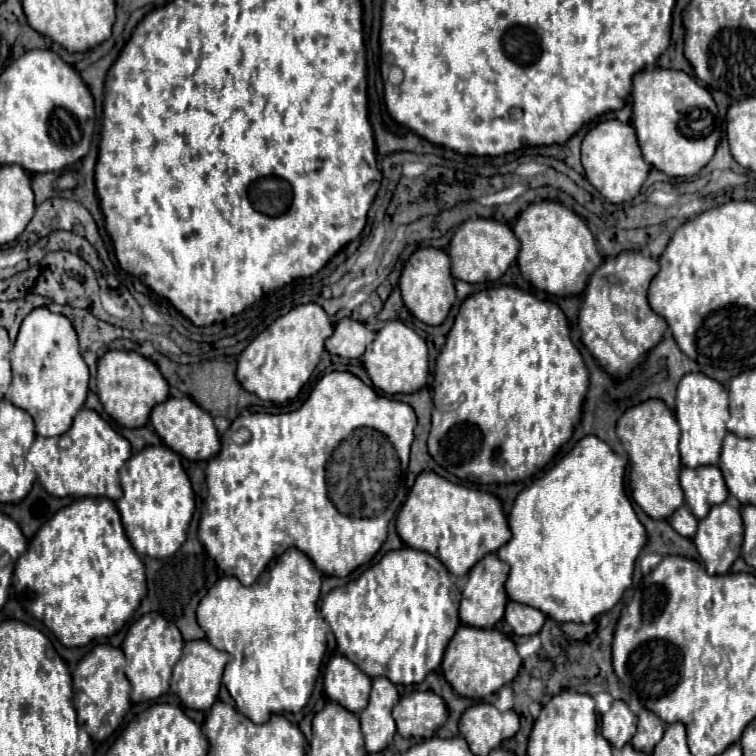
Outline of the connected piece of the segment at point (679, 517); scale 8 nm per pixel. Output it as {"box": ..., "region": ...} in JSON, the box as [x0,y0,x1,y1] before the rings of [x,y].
{"box":[668,507,698,539],"region":[[[680,507],[668,521],[670,521],[670,525],[676,529],[676,533],[680,533],[682,537],[688,537],[688,539],[694,537],[698,519],[690,513],[688,507]]]}

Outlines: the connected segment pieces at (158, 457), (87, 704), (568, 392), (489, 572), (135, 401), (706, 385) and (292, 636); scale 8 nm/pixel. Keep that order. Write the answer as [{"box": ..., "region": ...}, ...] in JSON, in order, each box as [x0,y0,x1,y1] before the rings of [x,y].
[{"box":[116,445,196,559],"region":[[[164,445],[146,447],[120,469],[120,485],[124,495],[116,501],[116,507],[124,521],[128,541],[132,541],[136,553],[156,559],[176,553],[186,541],[188,525],[196,509],[194,491],[186,471],[182,469],[180,455]]]},{"box":[72,645,130,741],"region":[[[96,645],[74,669],[74,695],[72,705],[78,715],[78,723],[84,725],[94,741],[108,739],[124,721],[130,709],[130,685],[122,671],[124,653],[112,645]]]},{"box":[428,285,588,485],"region":[[[498,285],[498,287],[484,289],[480,293],[470,295],[462,303],[460,313],[458,313],[458,317],[446,337],[446,345],[440,351],[440,357],[436,361],[436,371],[434,371],[434,382],[431,389],[434,411],[432,411],[432,429],[430,429],[430,437],[428,437],[428,453],[432,455],[432,459],[440,467],[444,467],[448,473],[456,475],[460,481],[486,483],[486,485],[522,481],[522,479],[532,477],[538,471],[542,471],[552,461],[556,451],[572,437],[574,425],[580,421],[586,391],[588,391],[588,369],[582,361],[580,351],[574,347],[574,343],[570,339],[568,321],[566,321],[564,313],[560,311],[560,307],[550,301],[542,301],[534,293],[522,291],[518,287]]]},{"box":[458,553,508,629],"region":[[[490,553],[488,557],[482,557],[472,571],[468,573],[468,583],[462,591],[460,605],[458,609],[460,621],[464,625],[476,625],[480,629],[488,629],[494,627],[502,617],[504,617],[504,609],[506,609],[506,591],[504,591],[504,583],[508,577],[508,565],[504,561],[500,561],[494,553]]]},{"box":[98,351,170,427],"region":[[[108,351],[98,361],[98,397],[104,411],[124,427],[144,427],[150,411],[170,397],[168,381],[162,377],[158,367],[134,351]]]},{"box":[676,373,728,469],"region":[[[688,373],[676,391],[676,421],[680,425],[680,457],[682,465],[696,469],[700,465],[716,465],[720,445],[728,433],[728,391],[704,373]]]},{"box":[198,547,326,723],"region":[[[290,547],[266,567],[254,585],[246,587],[236,577],[222,577],[198,605],[198,623],[206,631],[208,643],[230,655],[222,683],[236,701],[238,711],[256,723],[268,721],[272,713],[298,713],[310,699],[326,653],[326,625],[316,607],[320,583],[322,575],[312,561],[296,547]]]}]

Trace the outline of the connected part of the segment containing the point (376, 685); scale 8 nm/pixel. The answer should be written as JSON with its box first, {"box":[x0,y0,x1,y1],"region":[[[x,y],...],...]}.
{"box":[358,677,400,753],"region":[[[386,677],[372,681],[372,693],[368,707],[358,715],[368,753],[378,753],[392,743],[396,725],[392,721],[392,707],[400,699],[394,683]]]}

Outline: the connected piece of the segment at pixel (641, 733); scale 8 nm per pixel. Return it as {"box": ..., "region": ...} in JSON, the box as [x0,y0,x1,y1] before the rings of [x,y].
{"box":[632,709,666,755],"region":[[[642,709],[638,713],[638,731],[632,737],[632,747],[650,755],[664,735],[664,727],[666,725],[660,721],[660,717],[656,717],[656,713]]]}

